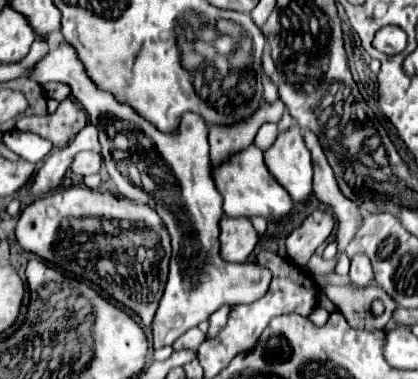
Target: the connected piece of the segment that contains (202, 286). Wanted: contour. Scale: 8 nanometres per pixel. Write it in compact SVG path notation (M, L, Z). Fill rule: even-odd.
M61 42L55 50L51 50L35 66L31 78L35 78L39 84L61 82L73 90L73 96L89 112L91 124L99 132L99 142L103 148L101 156L103 156L103 162L105 162L105 168L107 168L111 180L117 186L117 192L121 196L129 198L131 202L147 204L149 208L153 208L161 216L161 220L171 236L173 254L171 254L171 262L169 262L169 280L167 280L163 298L159 302L159 308L157 308L157 314L153 320L153 348L173 344L173 340L177 340L183 332L187 332L189 328L207 320L221 304L231 304L231 306L251 304L251 302L259 300L261 296L265 296L265 292L269 290L269 284L271 284L269 268L265 268L263 264L257 264L257 262L255 262L255 268L243 268L243 264L229 264L229 262L221 260L221 256L219 256L219 222L225 212L221 208L221 204L223 204L221 194L217 192L217 188L213 188L213 178L209 176L209 172L211 172L209 142L207 142L209 124L203 120L203 116L199 116L195 112L185 112L181 116L175 132L159 132L147 118L137 114L129 104L119 102L111 92L97 88L89 80L89 76L85 76L85 68L81 68L81 60L77 58L77 52L65 42Z

